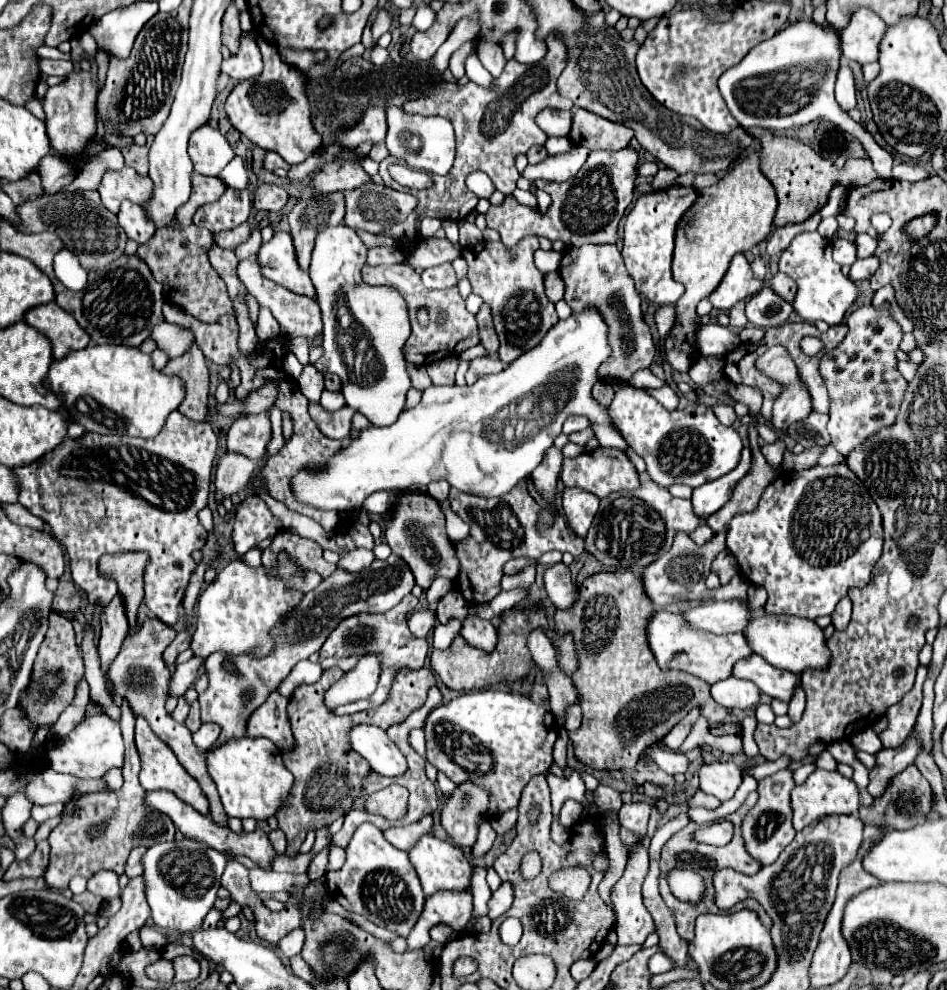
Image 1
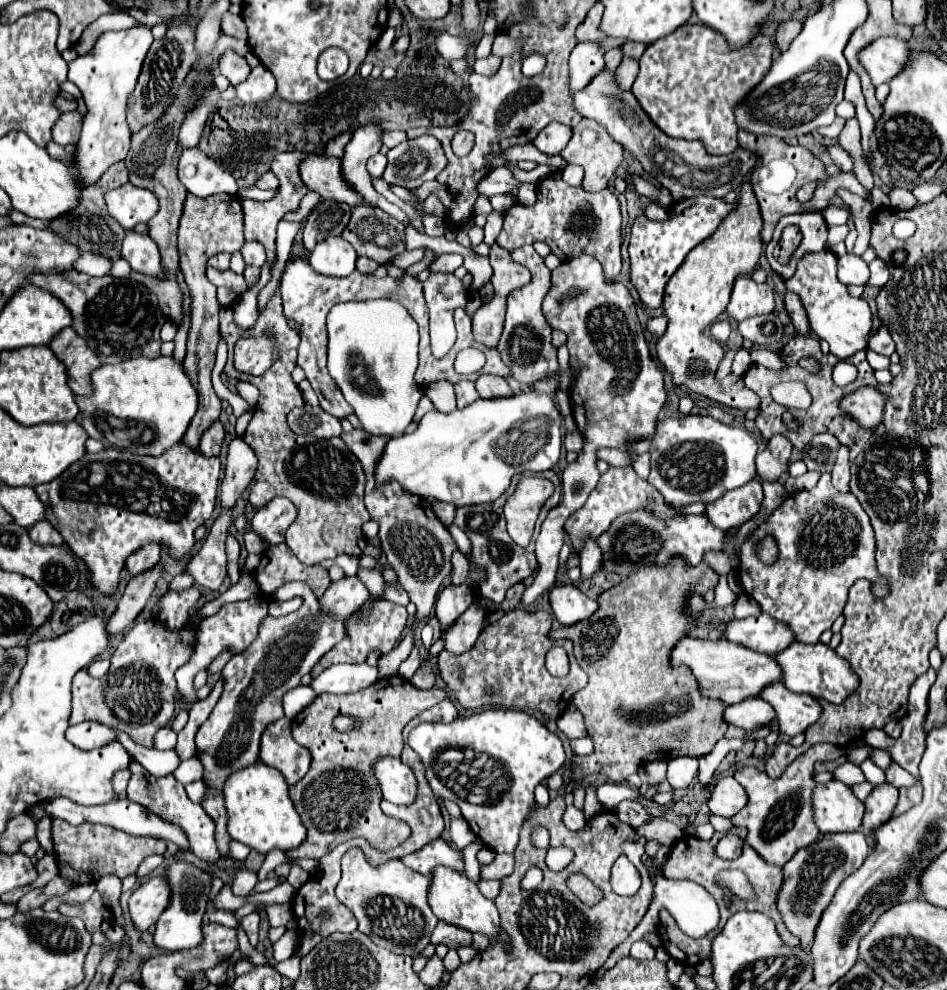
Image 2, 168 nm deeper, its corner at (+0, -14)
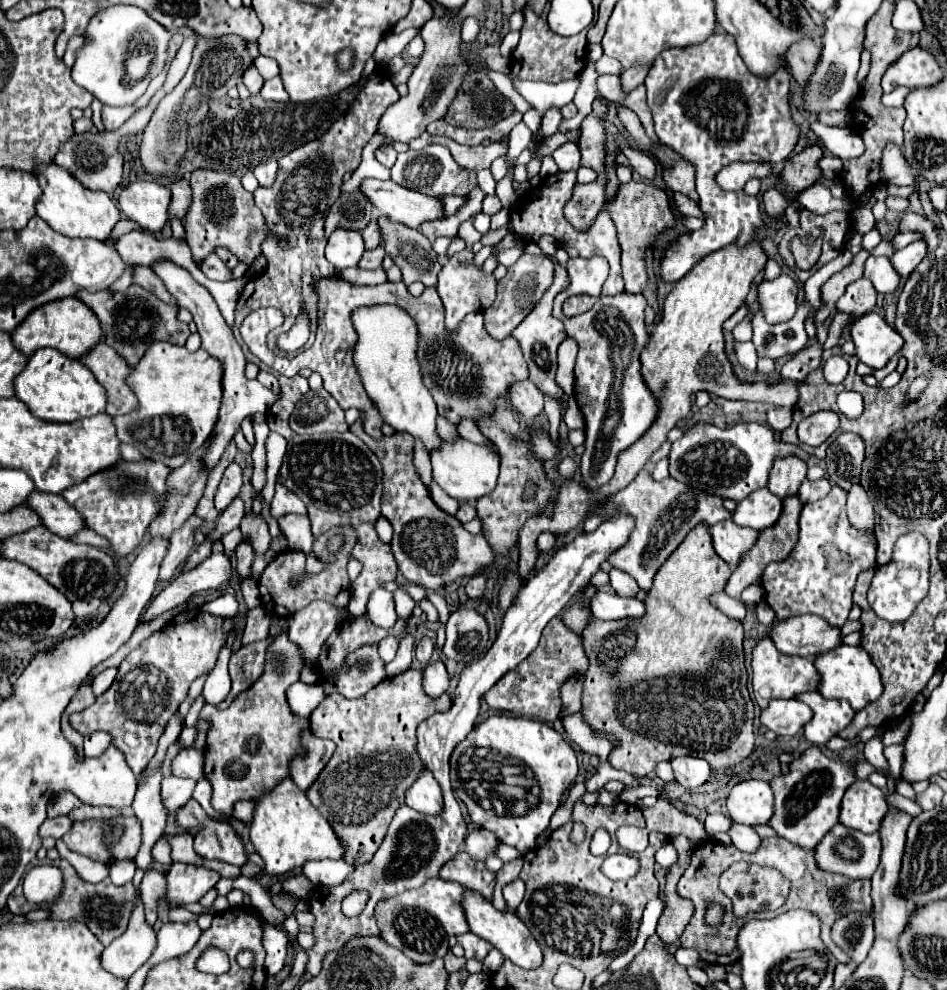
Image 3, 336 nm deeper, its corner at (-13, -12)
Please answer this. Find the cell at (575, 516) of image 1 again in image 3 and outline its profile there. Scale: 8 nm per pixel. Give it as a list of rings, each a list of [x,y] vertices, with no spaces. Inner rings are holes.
[[[612,569],[610,571],[610,585],[614,587],[614,591],[620,597],[636,597],[638,595],[638,585],[632,577],[628,577],[628,573],[620,571],[620,569]]]

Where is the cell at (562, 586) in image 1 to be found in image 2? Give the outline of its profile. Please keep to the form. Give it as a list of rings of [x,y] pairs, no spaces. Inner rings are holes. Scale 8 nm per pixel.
[[[559,585],[549,591],[549,603],[555,619],[561,625],[575,625],[583,619],[589,619],[597,609],[597,601],[583,595],[575,585]]]

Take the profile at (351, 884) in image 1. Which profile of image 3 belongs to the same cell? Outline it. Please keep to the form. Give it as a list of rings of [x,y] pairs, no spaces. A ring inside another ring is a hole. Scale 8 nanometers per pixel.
[[[436,877],[432,881],[426,881],[426,885],[422,885],[416,891],[408,891],[402,893],[400,897],[380,901],[376,905],[376,919],[382,939],[388,945],[400,949],[406,957],[410,957],[418,965],[444,957],[448,951],[448,939],[452,935],[462,935],[470,931],[462,909],[462,897],[464,897],[462,885]]]

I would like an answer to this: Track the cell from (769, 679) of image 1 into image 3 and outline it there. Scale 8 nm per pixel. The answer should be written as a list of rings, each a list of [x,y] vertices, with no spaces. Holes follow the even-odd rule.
[[[802,693],[798,697],[804,701],[812,711],[814,717],[808,723],[808,729],[804,729],[804,737],[818,747],[824,747],[832,737],[836,737],[846,725],[854,719],[856,711],[850,707],[846,699],[824,699],[820,693]]]

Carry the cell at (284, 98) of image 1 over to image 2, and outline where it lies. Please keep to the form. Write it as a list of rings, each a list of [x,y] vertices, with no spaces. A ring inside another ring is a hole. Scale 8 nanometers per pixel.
[[[307,153],[299,163],[299,175],[309,191],[321,195],[321,199],[335,199],[349,205],[369,205],[361,195],[355,195],[341,177],[339,159],[319,153]]]

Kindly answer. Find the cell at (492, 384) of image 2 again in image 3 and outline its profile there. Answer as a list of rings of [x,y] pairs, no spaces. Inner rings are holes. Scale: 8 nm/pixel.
[[[526,379],[526,381],[520,381],[520,383],[512,385],[510,399],[528,421],[534,421],[544,409],[546,395],[532,381]]]

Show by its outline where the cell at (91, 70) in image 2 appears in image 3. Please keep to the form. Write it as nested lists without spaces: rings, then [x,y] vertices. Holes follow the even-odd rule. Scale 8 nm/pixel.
[[[134,5],[106,7],[90,19],[84,31],[84,45],[76,51],[76,63],[72,67],[72,77],[80,87],[90,91],[104,105],[132,105],[138,97],[144,95],[144,91],[148,89],[148,83],[162,71],[166,57],[168,57],[168,41],[170,41],[170,33],[164,31],[162,25],[156,23],[148,13],[144,13],[144,9],[134,7]],[[140,31],[150,31],[154,41],[158,41],[160,49],[158,49],[158,55],[154,57],[150,73],[144,79],[130,83],[124,79],[124,73],[126,73],[124,61],[128,55],[128,43],[132,35]]]

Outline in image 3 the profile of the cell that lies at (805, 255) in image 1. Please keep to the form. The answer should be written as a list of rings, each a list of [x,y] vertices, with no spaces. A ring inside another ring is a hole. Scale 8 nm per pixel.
[[[878,313],[854,317],[850,331],[858,351],[858,359],[874,371],[886,367],[886,363],[904,347],[904,339],[900,337],[900,333],[890,327]]]

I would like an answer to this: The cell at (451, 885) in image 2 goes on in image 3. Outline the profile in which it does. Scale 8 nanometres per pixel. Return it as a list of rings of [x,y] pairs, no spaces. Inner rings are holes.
[[[466,889],[466,893],[464,893],[464,913],[468,917],[470,931],[476,933],[480,939],[488,941],[498,951],[502,951],[502,955],[506,959],[510,959],[512,963],[516,963],[522,969],[536,969],[536,967],[542,965],[544,959],[542,959],[542,949],[540,949],[538,941],[532,937],[528,927],[516,917],[514,911],[500,913],[500,911],[494,909],[494,905],[490,901],[484,901],[484,897]]]

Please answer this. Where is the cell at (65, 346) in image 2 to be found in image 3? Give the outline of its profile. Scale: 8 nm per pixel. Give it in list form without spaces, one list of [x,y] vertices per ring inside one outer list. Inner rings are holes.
[[[100,343],[96,345],[96,349],[86,353],[80,361],[106,387],[108,393],[106,413],[110,417],[126,415],[138,409],[138,399],[134,401],[134,391],[126,383],[126,377],[130,375],[130,367],[122,357],[118,357],[116,349],[112,349],[106,343]]]

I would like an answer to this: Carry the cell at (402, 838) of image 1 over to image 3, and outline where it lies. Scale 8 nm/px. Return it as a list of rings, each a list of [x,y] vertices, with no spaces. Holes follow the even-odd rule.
[[[460,851],[448,865],[444,865],[440,877],[444,881],[456,881],[466,889],[480,891],[480,895],[488,901],[492,899],[496,885],[496,873],[490,875],[486,865],[476,865],[474,861],[468,861],[468,857],[464,857],[464,851]]]

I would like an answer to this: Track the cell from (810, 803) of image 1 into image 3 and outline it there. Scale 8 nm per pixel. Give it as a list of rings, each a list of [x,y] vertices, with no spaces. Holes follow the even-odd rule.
[[[856,781],[844,795],[840,823],[864,833],[874,833],[880,829],[888,811],[890,805],[886,801],[886,793],[880,787],[874,787],[870,781]]]

